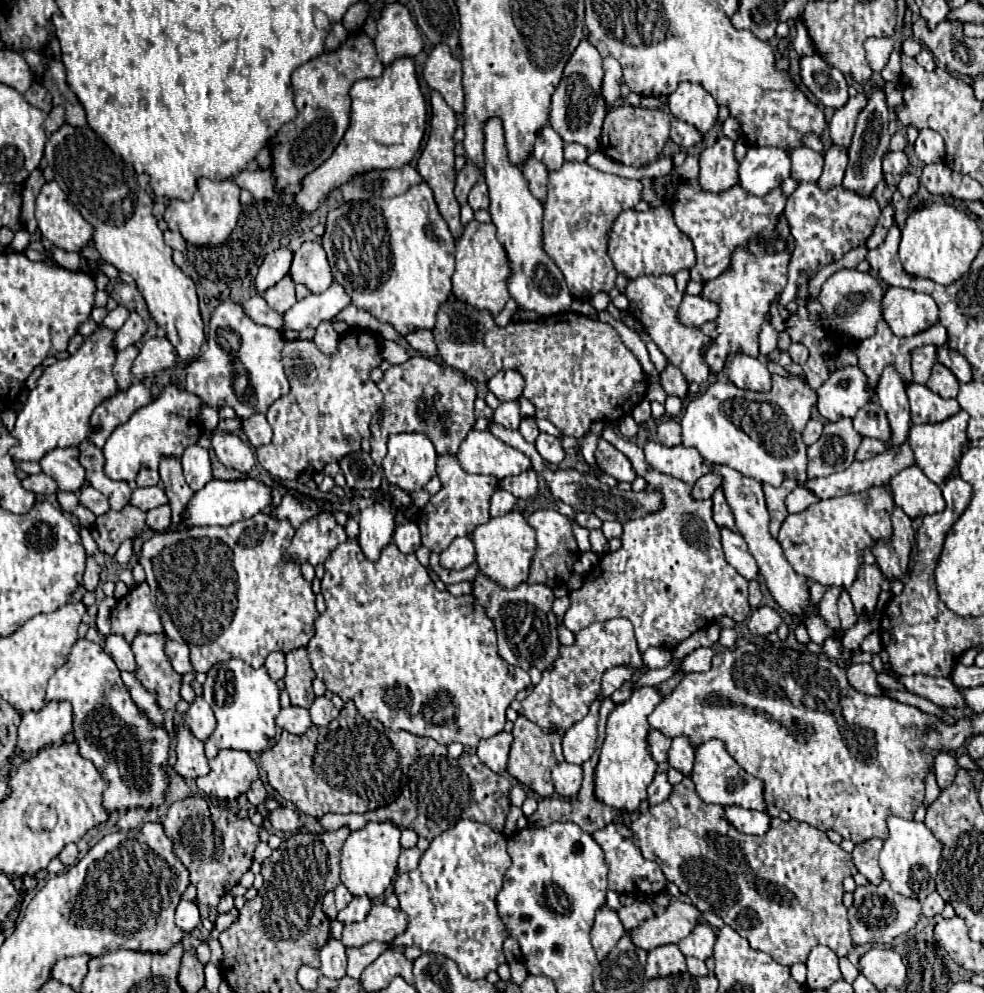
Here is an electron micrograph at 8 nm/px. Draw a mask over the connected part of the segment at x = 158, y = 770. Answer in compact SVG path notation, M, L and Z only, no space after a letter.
M78 639L68 661L56 669L46 687L48 701L68 701L74 711L74 743L84 759L90 759L108 783L102 807L108 813L144 807L154 811L168 791L168 753L170 733L156 727L132 701L120 679L120 669L98 645Z

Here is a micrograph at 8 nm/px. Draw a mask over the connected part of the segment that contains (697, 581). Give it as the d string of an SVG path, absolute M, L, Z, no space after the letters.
M606 427L602 437L612 443L616 449L620 449L634 465L636 473L646 479L650 489L660 489L664 493L662 509L656 513L650 513L636 521L624 523L624 535L622 535L622 547L614 553L606 553L598 567L592 569L592 573L586 575L582 587L578 591L570 591L570 607L564 613L562 625L568 627L572 633L588 627L590 623L602 623L612 617L626 617L634 625L634 635L638 641L640 653L644 653L648 647L664 647L674 649L678 643L688 639L694 631L710 625L720 615L730 615L736 623L744 621L750 615L748 605L748 581L726 563L722 543L720 543L720 529L716 527L712 519L712 501L696 501L690 497L692 485L672 479L670 475L652 471L648 467L648 461L644 459L644 451L630 443L628 439L622 439L614 433L612 427Z

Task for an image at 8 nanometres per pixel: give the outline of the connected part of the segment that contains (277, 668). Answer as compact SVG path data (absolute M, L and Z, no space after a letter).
M276 651L276 653L270 653L266 657L266 663L264 663L268 675L272 681L278 681L278 679L284 679L286 675L286 663L284 663L284 653Z

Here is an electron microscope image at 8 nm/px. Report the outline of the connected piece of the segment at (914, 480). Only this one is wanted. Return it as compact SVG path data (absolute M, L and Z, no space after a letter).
M912 465L890 479L890 489L896 505L910 517L918 519L944 511L946 501L936 483L932 483L920 467Z

